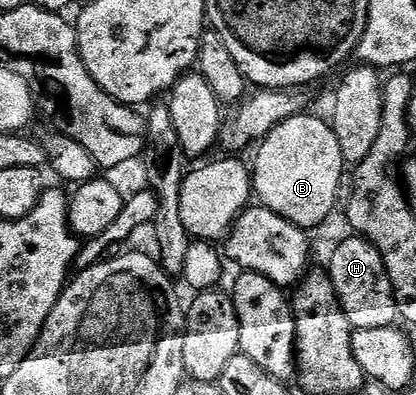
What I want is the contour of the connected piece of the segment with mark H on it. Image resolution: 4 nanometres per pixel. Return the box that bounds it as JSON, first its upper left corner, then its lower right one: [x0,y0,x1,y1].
[326,237,398,331]

